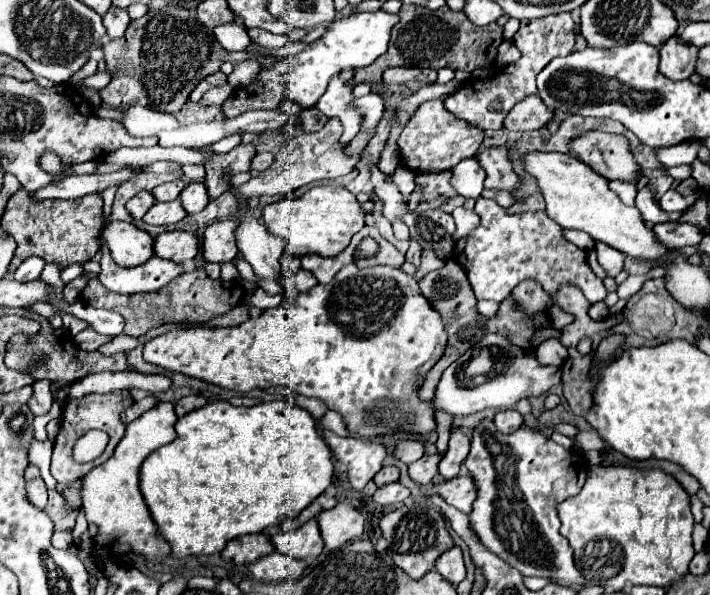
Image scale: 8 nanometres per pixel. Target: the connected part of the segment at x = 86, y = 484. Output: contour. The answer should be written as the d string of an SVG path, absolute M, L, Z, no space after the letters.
M160 402L160 406L154 406L152 410L144 412L138 420L130 422L114 454L82 478L82 508L86 512L88 522L98 526L98 534L92 538L90 546L90 562L98 570L100 558L120 562L122 558L134 554L142 556L146 562L162 564L170 556L170 544L156 530L150 510L144 504L144 496L140 492L140 466L148 454L152 454L156 448L164 444L170 444L176 438L176 420L178 418L174 414L174 406L170 402Z

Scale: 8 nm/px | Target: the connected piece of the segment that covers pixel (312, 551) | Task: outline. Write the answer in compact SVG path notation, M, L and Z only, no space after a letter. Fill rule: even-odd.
M316 518L308 520L304 526L300 526L294 532L274 536L272 542L274 542L276 550L280 550L280 552L284 552L284 554L288 554L292 558L298 558L298 560L316 558L324 548Z

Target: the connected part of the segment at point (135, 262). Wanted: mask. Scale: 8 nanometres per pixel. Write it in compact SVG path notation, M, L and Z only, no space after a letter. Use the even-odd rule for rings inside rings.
M110 222L102 238L118 266L140 266L154 256L154 238L130 222Z

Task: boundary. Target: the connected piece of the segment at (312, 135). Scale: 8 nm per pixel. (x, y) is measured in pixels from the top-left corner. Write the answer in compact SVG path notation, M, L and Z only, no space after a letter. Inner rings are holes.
M330 118L322 130L318 132L308 132L308 134L300 134L300 136L289 137L281 145L278 153L275 155L276 162L264 170L258 178L250 178L246 184L236 186L232 190L234 196L242 196L242 198L252 198L252 196L286 196L288 192L306 186L310 182L318 182L318 180L332 180L338 176L348 174L350 170L356 168L360 156L350 158L344 154L344 148L340 148L338 138L342 136L342 124L338 118Z

